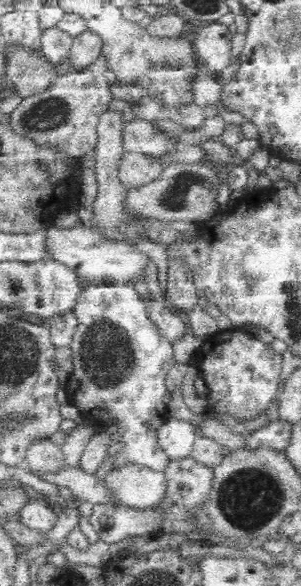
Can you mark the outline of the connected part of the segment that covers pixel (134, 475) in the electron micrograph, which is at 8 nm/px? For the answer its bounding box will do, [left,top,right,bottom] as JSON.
[102,465,169,509]

